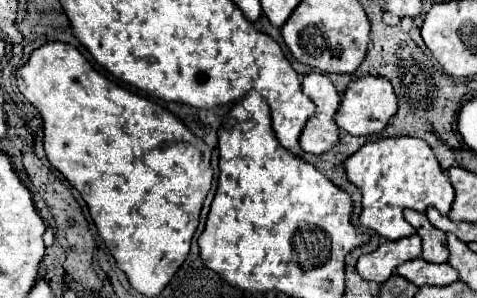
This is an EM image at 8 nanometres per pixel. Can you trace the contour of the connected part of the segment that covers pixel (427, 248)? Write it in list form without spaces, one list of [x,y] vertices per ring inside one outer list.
[[[405,209],[405,219],[415,227],[419,237],[423,239],[423,253],[421,259],[429,263],[445,263],[449,257],[447,251],[447,237],[441,229],[433,227],[425,213],[417,213],[413,209]]]

